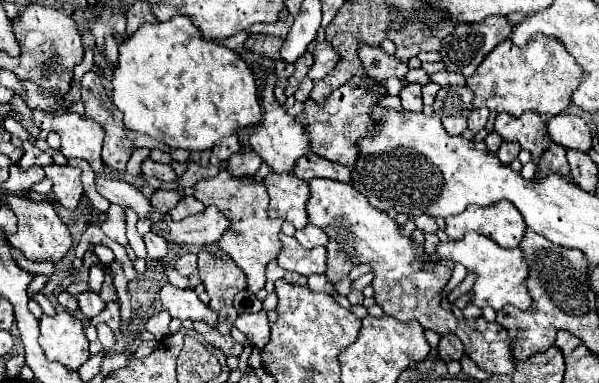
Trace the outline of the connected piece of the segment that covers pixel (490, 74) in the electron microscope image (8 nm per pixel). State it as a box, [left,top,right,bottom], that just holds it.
[467,37,581,117]

